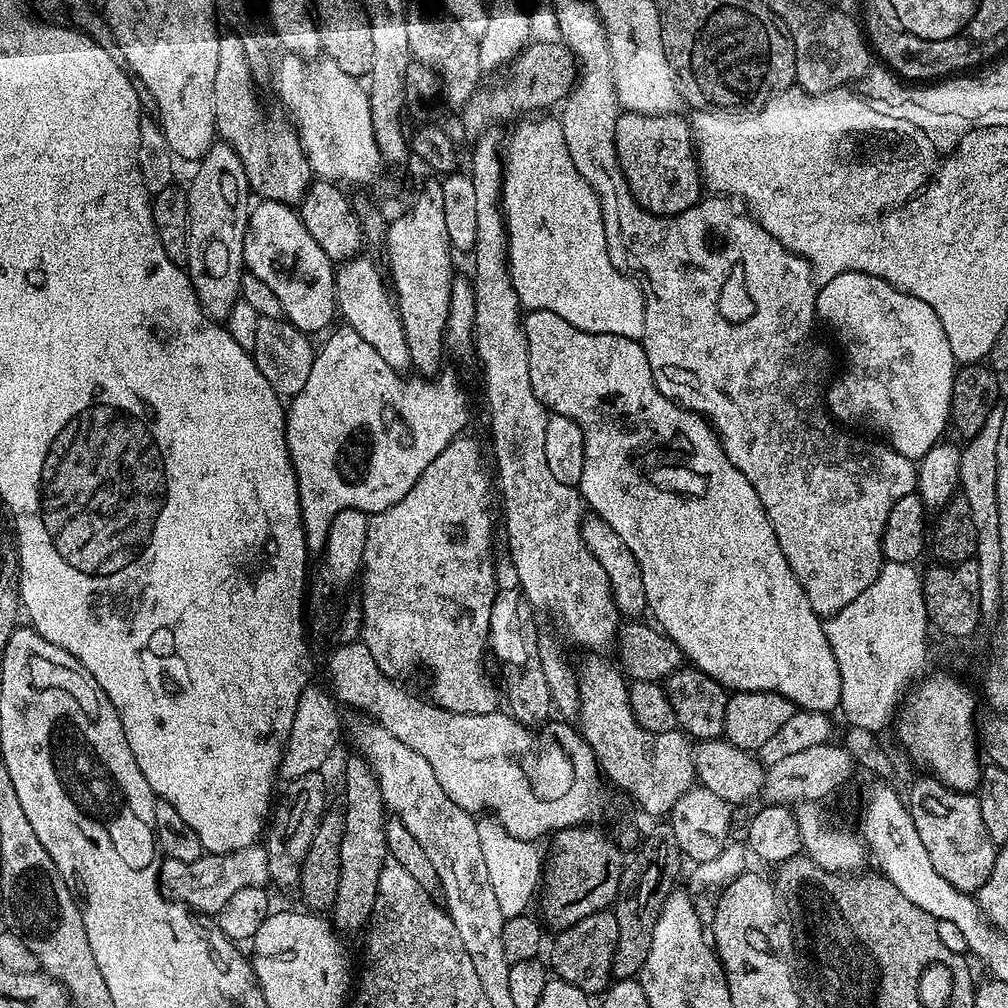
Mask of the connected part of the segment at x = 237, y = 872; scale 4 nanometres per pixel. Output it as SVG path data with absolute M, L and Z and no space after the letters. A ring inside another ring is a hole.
M259 843L233 852L199 856L194 862L160 860L160 886L171 899L201 914L219 914L238 890L264 888L268 879L268 852Z

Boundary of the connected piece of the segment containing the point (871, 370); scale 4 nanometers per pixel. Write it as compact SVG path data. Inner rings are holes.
M837 272L825 280L828 281L825 284L823 281L816 293L816 314L836 331L848 355L844 373L827 385L828 411L841 425L853 429L869 428L898 454L919 462L928 450L941 442L944 427L949 427L952 414L952 387L958 362L954 354L950 354L950 342L946 342L946 330L942 330L938 314L922 302L922 298L911 296L890 282L865 272Z

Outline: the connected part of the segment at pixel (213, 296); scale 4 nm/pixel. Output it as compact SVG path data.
M213 142L195 168L192 181L186 184L190 206L186 271L196 291L200 309L210 319L224 322L240 299L240 282L246 274L244 239L248 229L250 189L238 154L234 154L232 147L226 143Z

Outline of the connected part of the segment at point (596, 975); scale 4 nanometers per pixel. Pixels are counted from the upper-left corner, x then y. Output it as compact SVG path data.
M605 910L590 914L586 918L582 918L582 922L574 922L574 926L559 929L555 936L556 941L552 944L552 964L550 960L551 971L559 979L570 982L570 986L578 986L578 990L583 992L589 994L607 992L614 980L612 963L614 962L614 950L618 946L618 922L616 921L615 911Z

